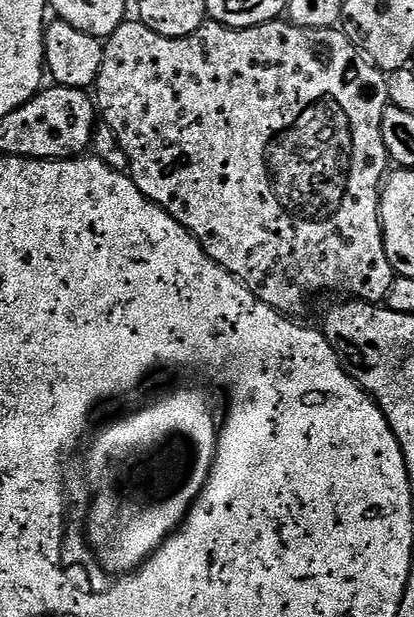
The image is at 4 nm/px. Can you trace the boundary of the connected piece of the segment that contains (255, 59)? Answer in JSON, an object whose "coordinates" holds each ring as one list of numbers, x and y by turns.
{"coordinates":[[126,20,121,23,121,27,112,36,104,39,103,45,105,47,103,68,99,68,99,76,95,83,95,91,97,90,95,105,100,121,110,126,115,132,119,144,123,144,123,152,127,152,127,160,129,161,128,173,131,175,133,183,139,188,139,192,143,192,145,198,159,204,159,208,163,208,171,217,179,220,179,224,186,226,195,236,195,240,199,240,199,244,207,252,207,256,211,256,211,260,215,260,215,264,219,264,227,272,231,272,231,276,235,276,248,290,255,292,255,296,259,296,259,300,263,300,263,304,275,308,280,314,286,316,297,316,297,313,308,304,309,298,315,297,316,294,341,294,337,296,374,304,384,303,388,299,395,275,391,260,387,260,387,248,381,227,381,188,391,170,389,153,383,144,383,112,390,105,389,93,387,92,389,79,386,71,373,65,359,48,355,48,355,44,351,44,351,40,346,34,341,33,340,29,337,28,332,30,304,30,303,27,294,26,288,20,264,22,261,26,252,26,242,30,230,30,229,27,222,26,220,22,209,20,206,21,204,26,201,26,195,32,191,32,191,36,168,38,167,36,159,36,159,32,155,32,140,20]]}

